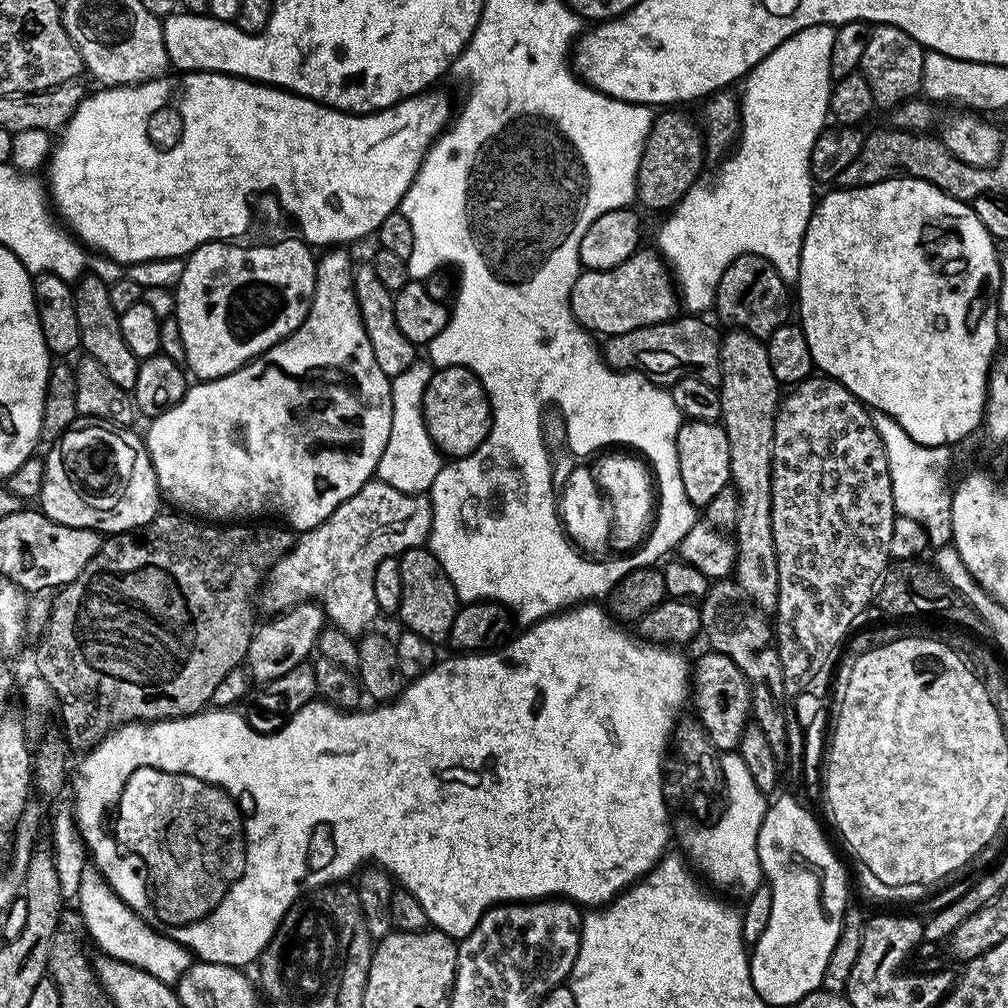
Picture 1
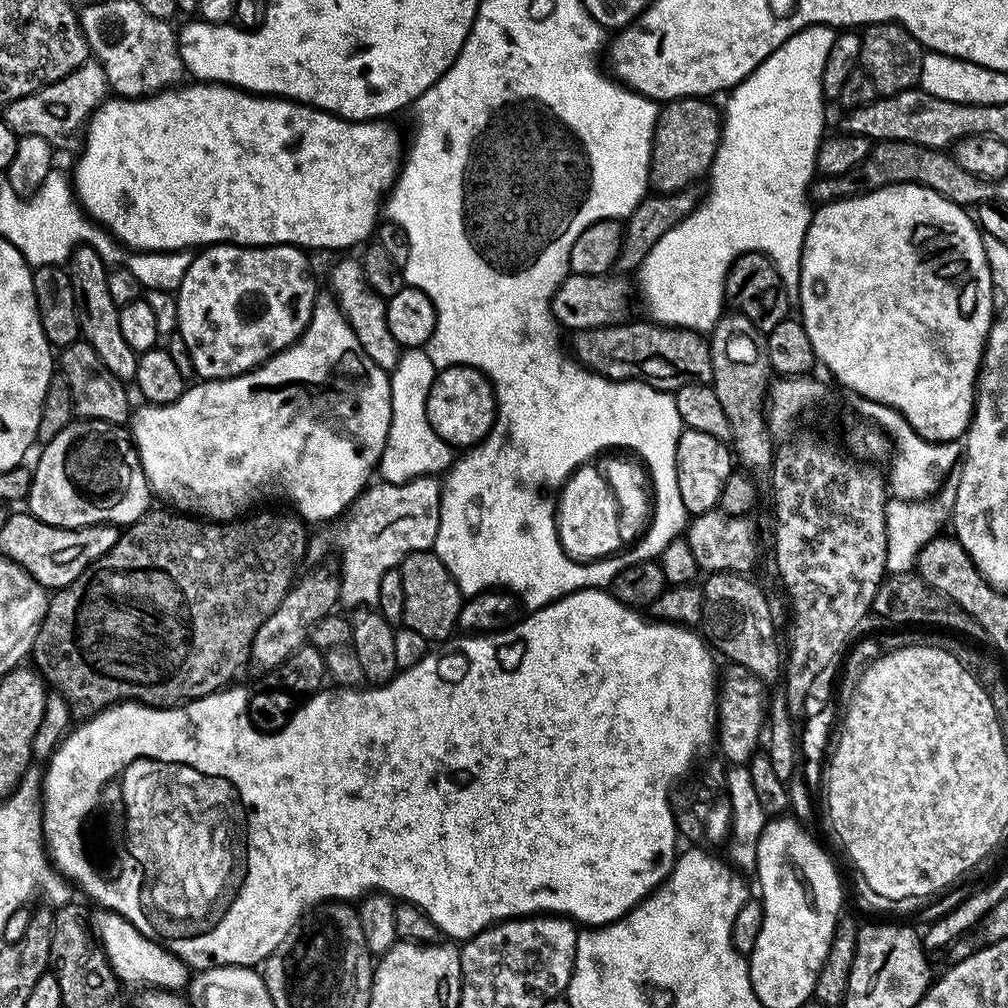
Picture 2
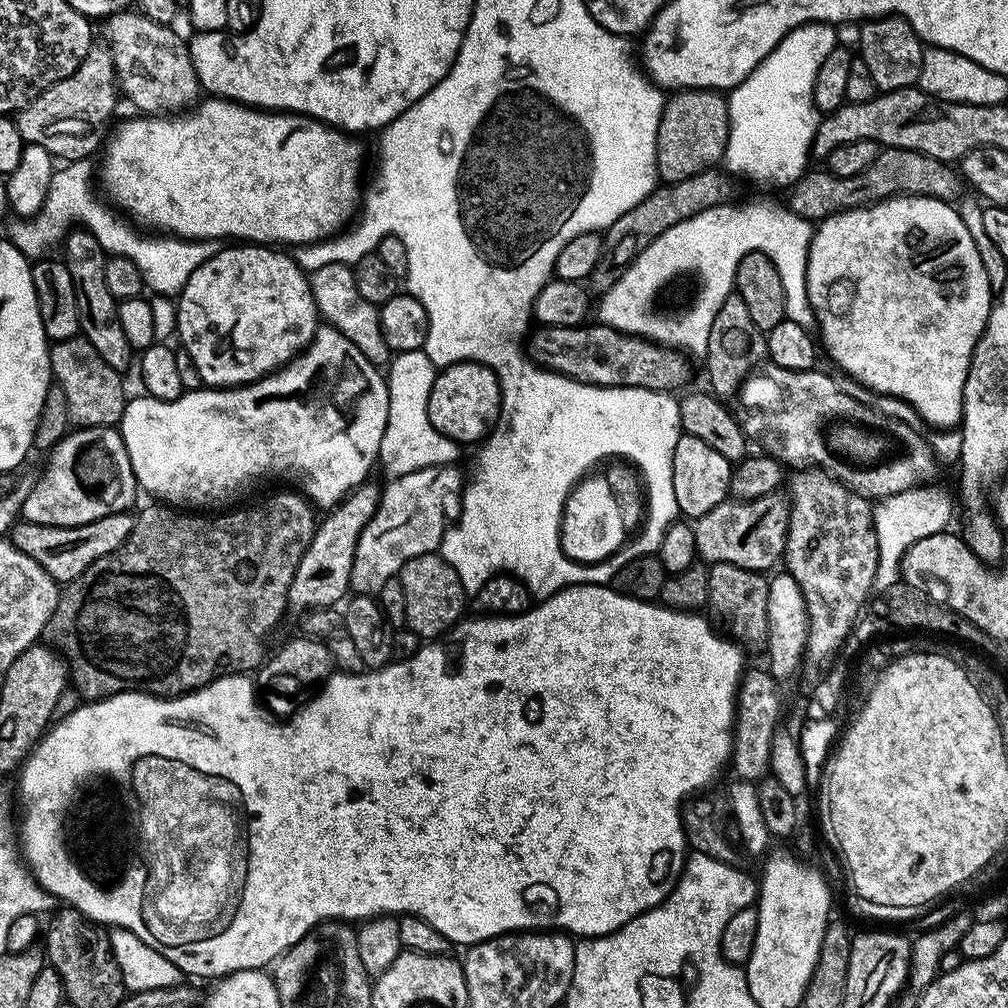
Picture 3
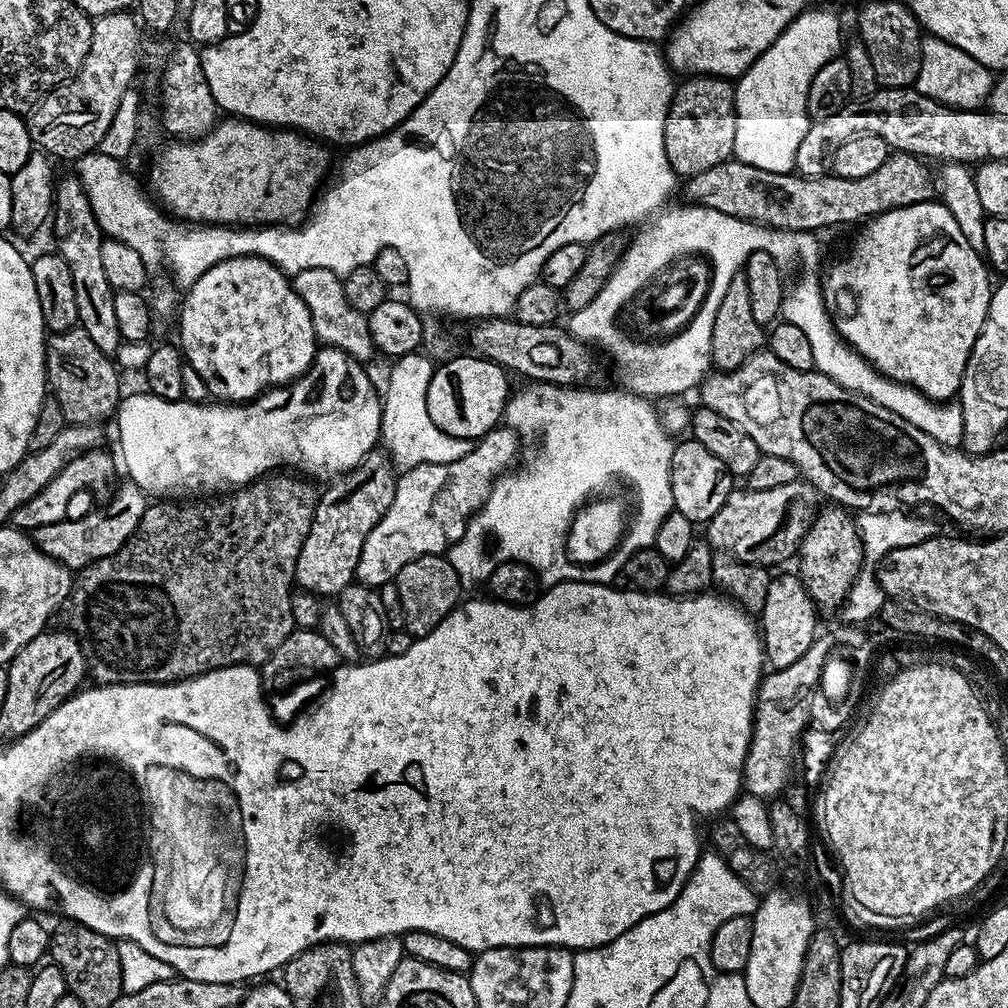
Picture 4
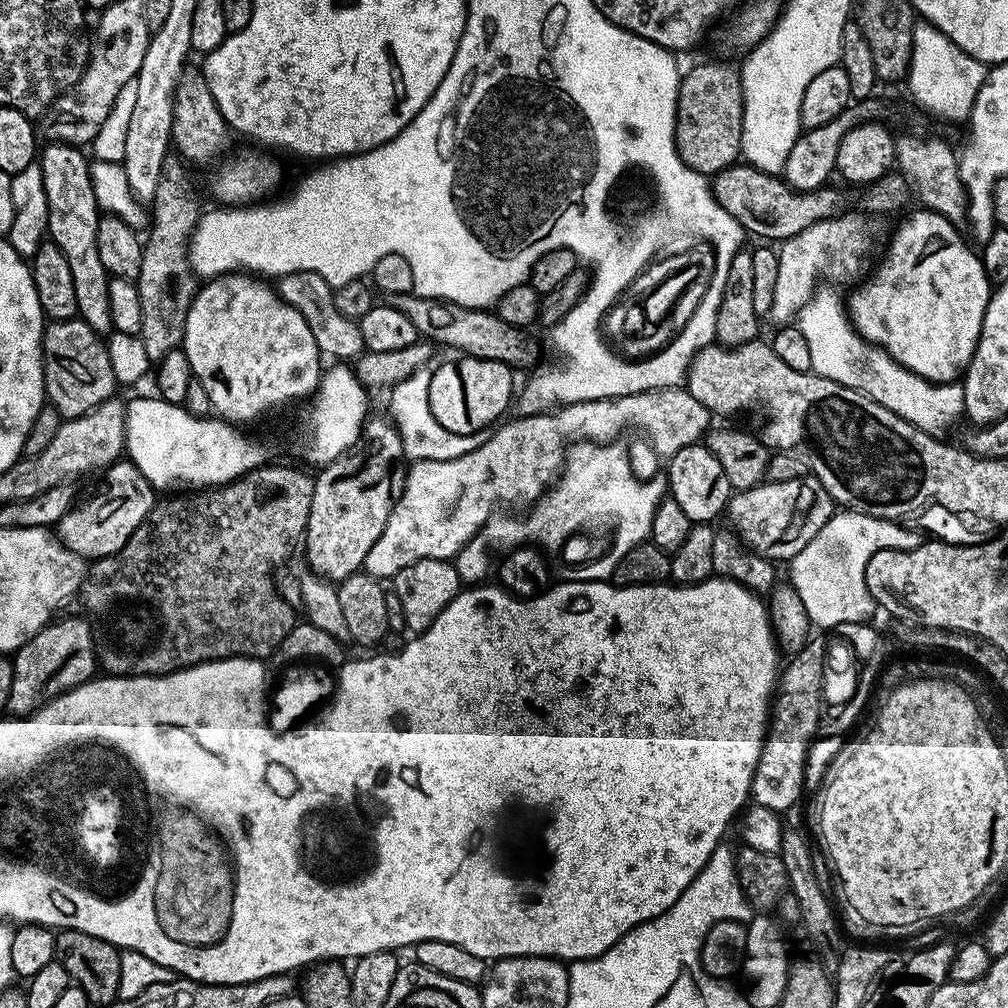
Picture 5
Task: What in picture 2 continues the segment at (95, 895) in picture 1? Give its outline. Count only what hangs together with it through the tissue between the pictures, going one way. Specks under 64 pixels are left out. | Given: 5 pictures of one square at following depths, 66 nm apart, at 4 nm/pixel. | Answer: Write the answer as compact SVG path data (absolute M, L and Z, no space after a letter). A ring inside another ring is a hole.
M100 910L97 913L97 916L96 913L94 916L94 931L121 985L140 984L136 986L144 990L163 988L166 992L180 992L187 989L190 969L174 953L146 938L131 922L118 913L107 910Z

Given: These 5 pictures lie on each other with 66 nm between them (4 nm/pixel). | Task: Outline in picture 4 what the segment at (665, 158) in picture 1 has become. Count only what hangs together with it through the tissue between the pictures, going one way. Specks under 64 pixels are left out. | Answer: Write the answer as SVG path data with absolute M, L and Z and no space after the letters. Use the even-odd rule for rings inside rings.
M692 74L685 80L685 84L675 85L664 123L664 153L668 165L680 178L723 164L733 155L736 140L738 144L738 105L733 81L703 74Z

